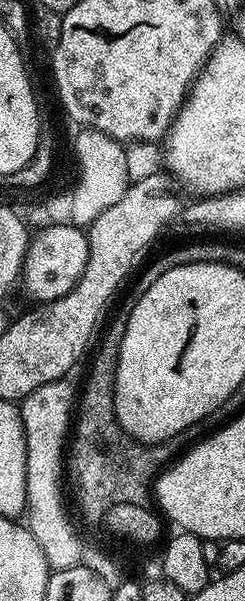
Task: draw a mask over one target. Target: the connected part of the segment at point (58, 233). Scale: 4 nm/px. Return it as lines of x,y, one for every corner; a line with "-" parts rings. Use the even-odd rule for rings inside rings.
71,223
52,224
45,224
31,234
28,250
24,255
22,289
25,289
36,303
53,301
70,292
83,275
88,258
88,234
81,226

